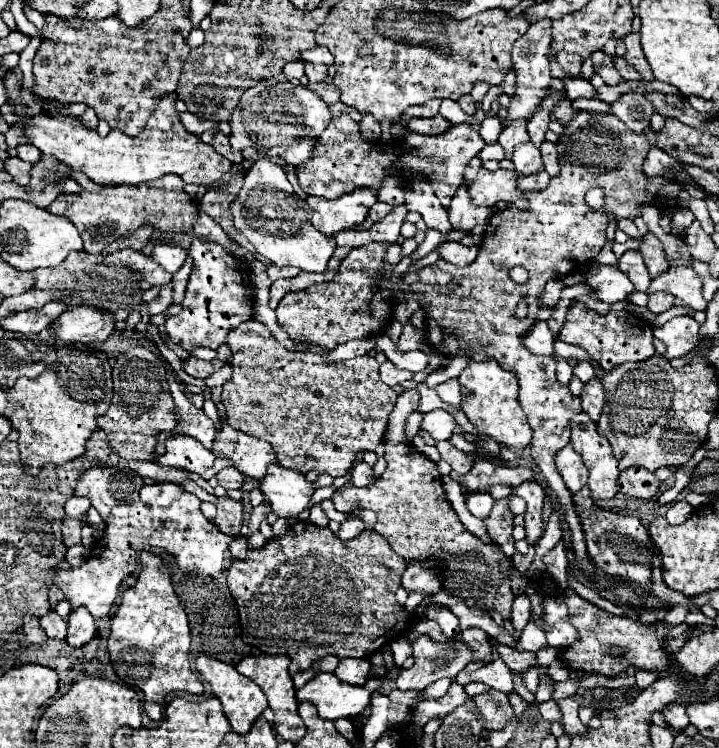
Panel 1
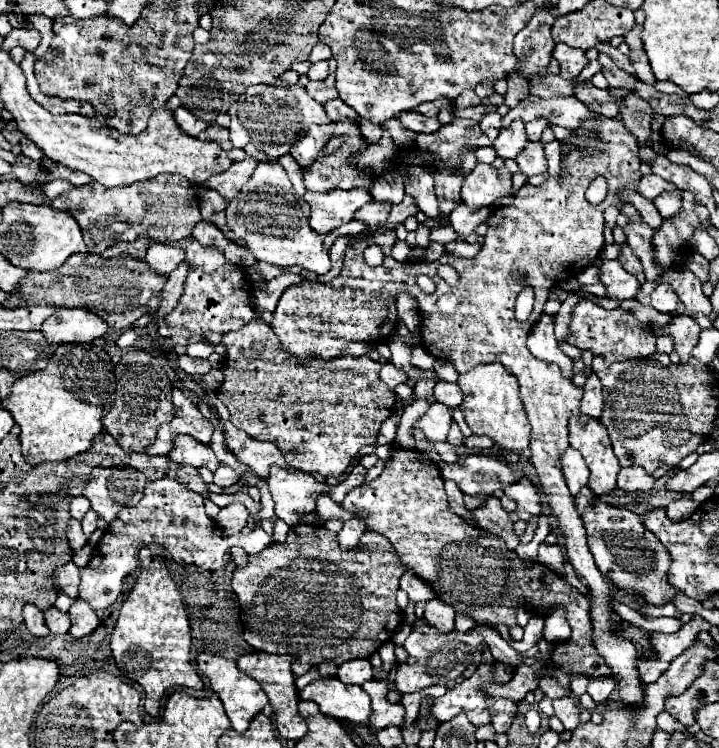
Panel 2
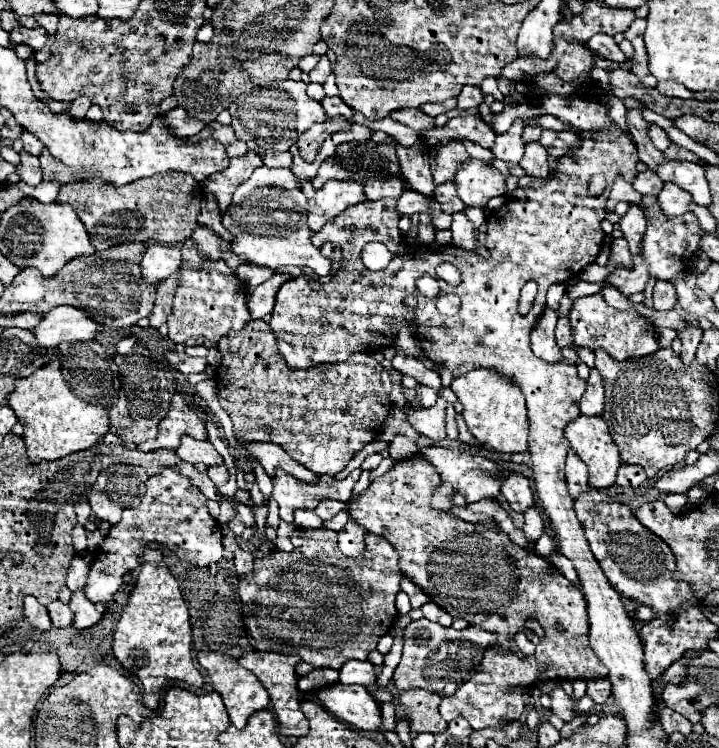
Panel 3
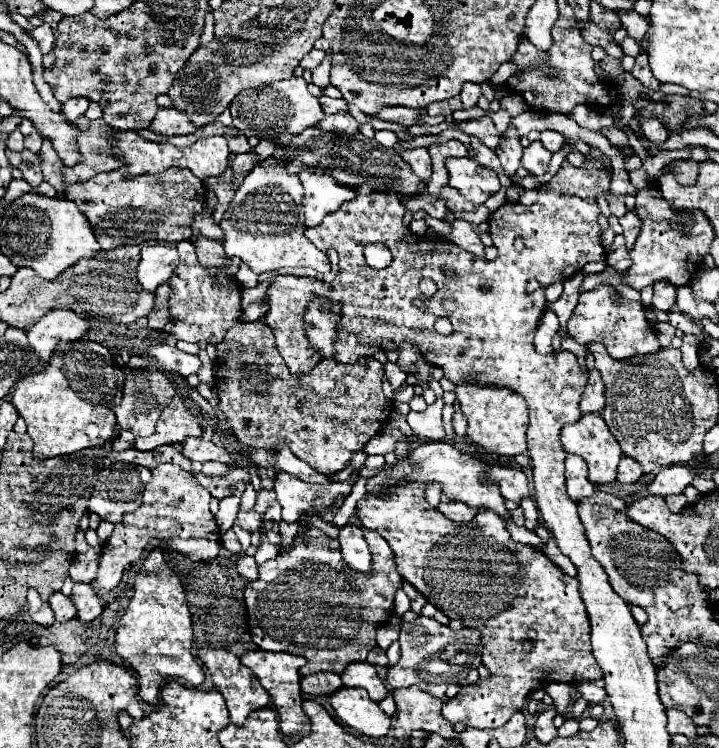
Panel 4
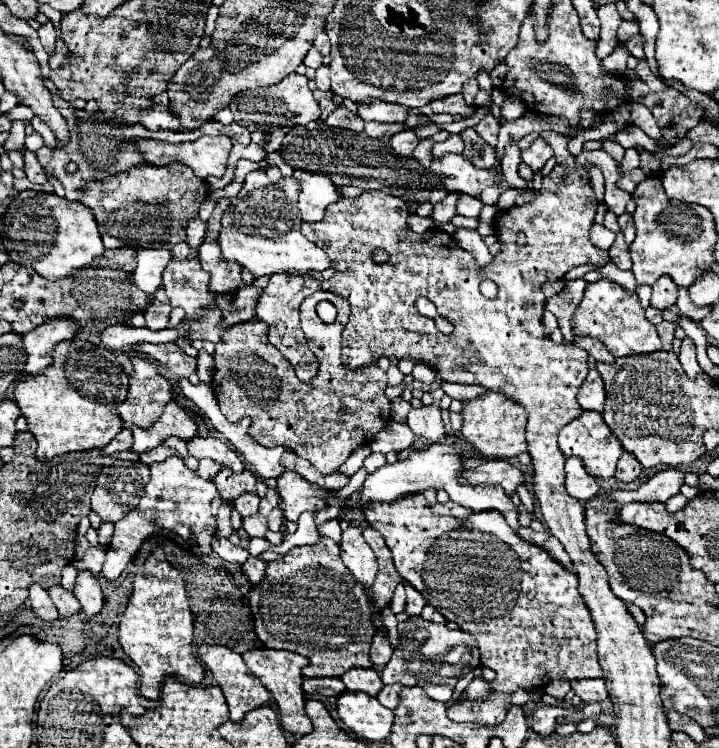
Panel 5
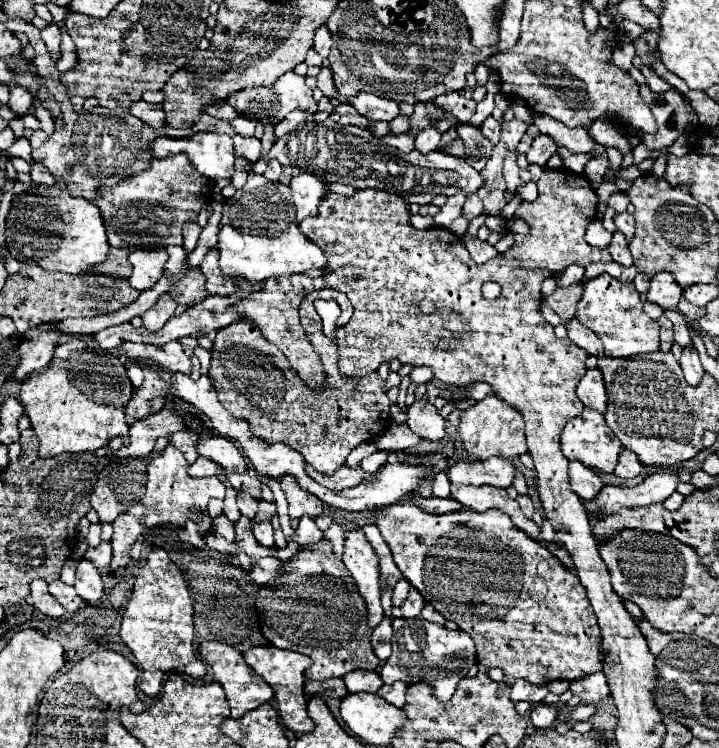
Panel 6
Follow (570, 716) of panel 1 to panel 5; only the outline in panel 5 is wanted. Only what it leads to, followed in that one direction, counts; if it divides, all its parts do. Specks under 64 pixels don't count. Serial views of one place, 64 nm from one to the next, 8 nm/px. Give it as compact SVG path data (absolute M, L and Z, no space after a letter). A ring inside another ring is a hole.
M552 680L544 690L550 696L556 696L556 700L564 700L566 694L570 692L570 682L568 680Z

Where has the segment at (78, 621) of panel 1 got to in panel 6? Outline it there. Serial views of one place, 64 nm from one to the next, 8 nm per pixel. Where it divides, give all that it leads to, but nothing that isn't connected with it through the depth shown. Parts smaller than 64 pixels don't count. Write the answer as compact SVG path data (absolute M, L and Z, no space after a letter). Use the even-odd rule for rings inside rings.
M80 560L76 568L76 584L74 584L78 596L88 604L88 606L100 606L102 596L104 596L104 586L100 572L96 566L88 560Z

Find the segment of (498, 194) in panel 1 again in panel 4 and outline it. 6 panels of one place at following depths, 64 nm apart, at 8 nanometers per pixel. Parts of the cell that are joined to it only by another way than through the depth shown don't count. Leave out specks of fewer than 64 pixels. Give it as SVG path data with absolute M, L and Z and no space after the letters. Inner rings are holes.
M448 158L446 168L450 174L448 184L460 190L460 194L476 206L484 204L488 196L500 190L498 174L490 168L484 168L474 158Z

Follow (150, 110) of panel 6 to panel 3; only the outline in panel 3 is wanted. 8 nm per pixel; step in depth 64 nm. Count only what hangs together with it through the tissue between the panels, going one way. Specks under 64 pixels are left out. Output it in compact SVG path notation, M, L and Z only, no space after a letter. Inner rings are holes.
M182 106L170 110L162 118L164 118L164 122L168 122L170 132L178 134L178 136L196 136L206 126L202 120L196 120L196 118L188 116L188 112Z

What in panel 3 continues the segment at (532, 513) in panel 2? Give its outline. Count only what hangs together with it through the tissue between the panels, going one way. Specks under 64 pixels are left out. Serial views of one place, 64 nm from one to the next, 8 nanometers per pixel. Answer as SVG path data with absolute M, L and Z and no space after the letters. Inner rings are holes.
M510 474L502 482L502 496L508 500L510 508L520 514L524 514L528 508L536 506L530 482L522 474Z

